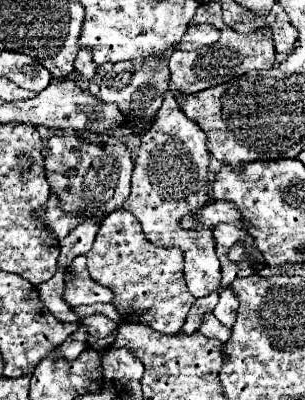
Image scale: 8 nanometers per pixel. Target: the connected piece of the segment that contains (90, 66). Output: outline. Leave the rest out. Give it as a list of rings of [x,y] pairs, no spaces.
[[[81,48],[81,50],[79,50],[77,60],[75,60],[75,68],[83,74],[83,80],[85,80],[85,82],[93,80],[95,72],[97,72],[97,64],[93,62],[89,48]]]

